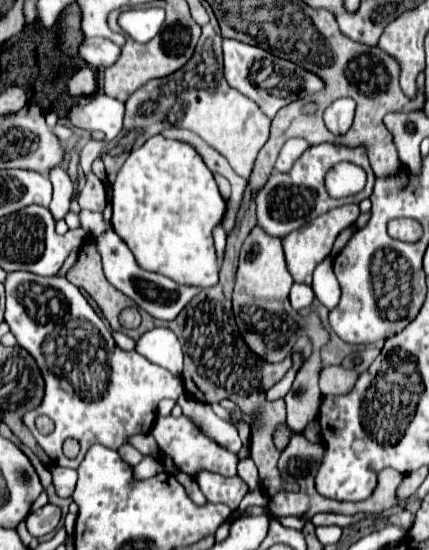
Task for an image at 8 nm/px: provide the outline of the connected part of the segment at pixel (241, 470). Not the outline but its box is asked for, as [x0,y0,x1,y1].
[238,458,260,490]

